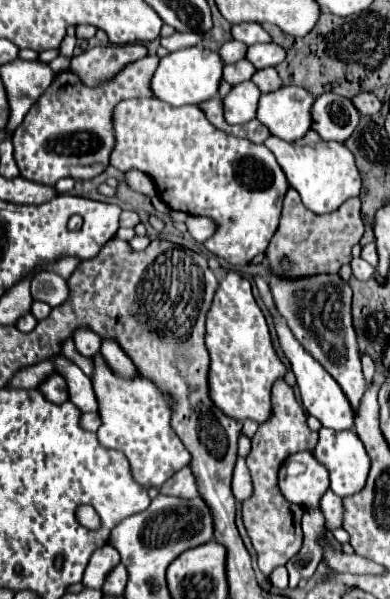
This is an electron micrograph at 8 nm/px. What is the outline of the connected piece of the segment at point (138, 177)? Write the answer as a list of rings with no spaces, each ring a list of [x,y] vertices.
[[[133,169],[133,171],[127,173],[127,181],[129,181],[129,185],[131,185],[135,191],[141,191],[141,193],[145,193],[145,195],[149,195],[149,197],[155,195],[155,189],[153,189],[153,185],[151,185],[151,179],[147,179],[145,173]]]

